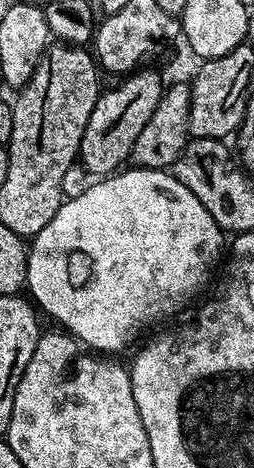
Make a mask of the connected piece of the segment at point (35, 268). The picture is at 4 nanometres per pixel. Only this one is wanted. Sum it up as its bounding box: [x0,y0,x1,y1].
[25,166,225,354]

